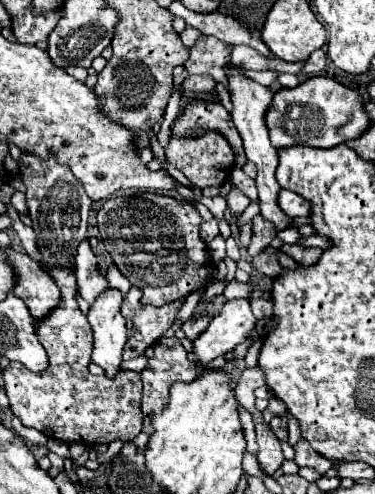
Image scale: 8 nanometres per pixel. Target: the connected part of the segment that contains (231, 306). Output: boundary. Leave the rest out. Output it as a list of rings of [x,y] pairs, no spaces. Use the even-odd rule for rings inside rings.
[[[230,299],[212,319],[208,329],[194,341],[196,369],[204,369],[212,359],[232,351],[254,329],[256,317],[250,311],[248,299]]]

